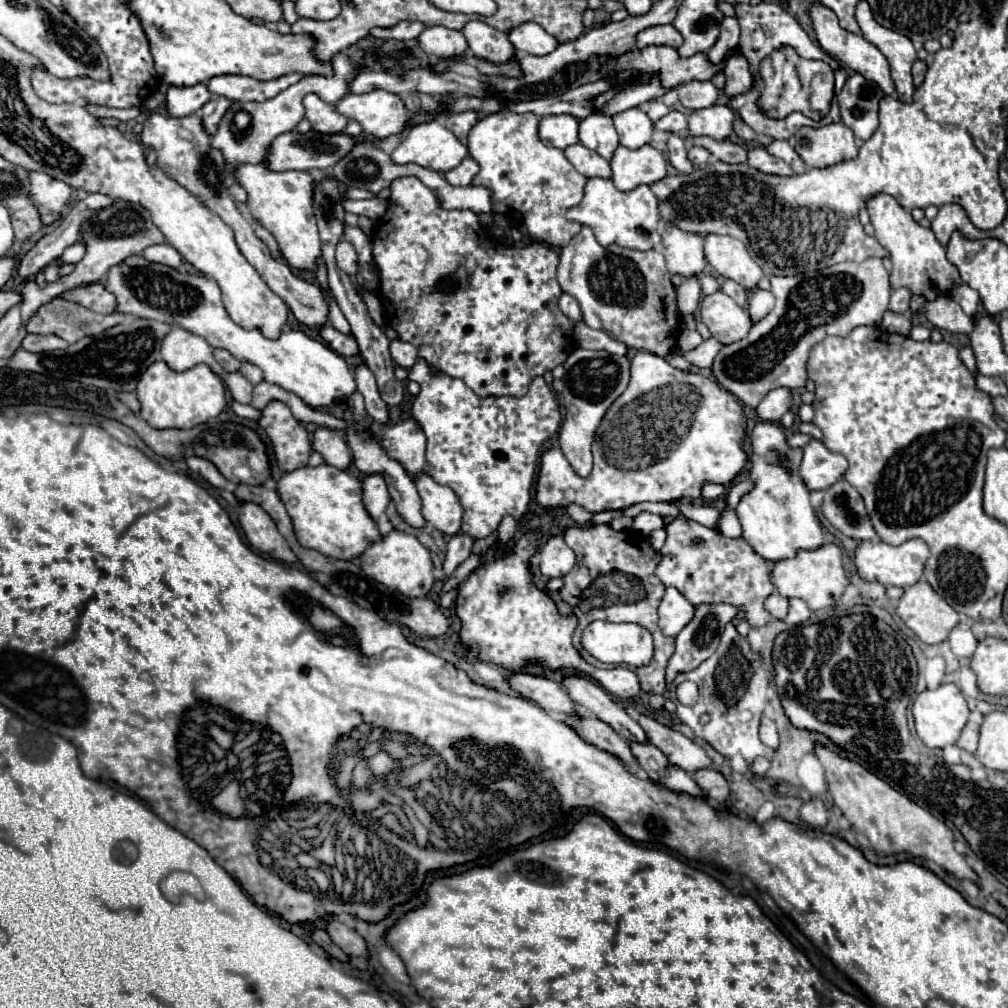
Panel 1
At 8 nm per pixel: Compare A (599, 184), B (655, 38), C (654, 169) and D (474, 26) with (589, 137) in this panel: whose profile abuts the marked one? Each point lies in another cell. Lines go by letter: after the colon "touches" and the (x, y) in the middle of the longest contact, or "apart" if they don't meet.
A: apart
B: apart
C: touches (613, 151)
D: apart

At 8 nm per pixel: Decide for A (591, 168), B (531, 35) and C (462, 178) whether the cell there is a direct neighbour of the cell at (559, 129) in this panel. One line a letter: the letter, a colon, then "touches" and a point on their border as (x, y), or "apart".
A: touches (570, 144)
B: apart
C: apart

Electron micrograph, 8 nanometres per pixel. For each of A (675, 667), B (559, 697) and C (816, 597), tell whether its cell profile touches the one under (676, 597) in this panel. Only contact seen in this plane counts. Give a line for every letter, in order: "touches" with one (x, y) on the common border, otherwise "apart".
A: touches (686, 624)
B: apart
C: apart

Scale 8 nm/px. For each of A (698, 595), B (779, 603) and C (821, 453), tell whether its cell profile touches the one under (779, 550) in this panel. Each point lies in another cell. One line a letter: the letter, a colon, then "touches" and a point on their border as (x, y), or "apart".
A: touches (756, 550)
B: apart
C: touches (799, 471)

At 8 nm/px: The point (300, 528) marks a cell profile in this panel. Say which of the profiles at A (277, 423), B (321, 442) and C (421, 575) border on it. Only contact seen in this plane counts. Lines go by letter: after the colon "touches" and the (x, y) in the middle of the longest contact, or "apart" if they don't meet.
A: touches (295, 468)
B: touches (336, 466)
C: touches (368, 546)

